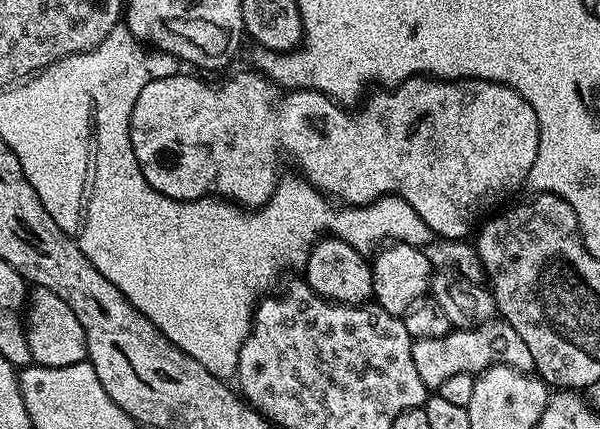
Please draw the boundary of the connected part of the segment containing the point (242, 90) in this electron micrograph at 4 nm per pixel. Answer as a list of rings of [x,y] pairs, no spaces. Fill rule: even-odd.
[[[253,68],[235,75],[234,78],[227,79],[226,82],[219,83],[218,86],[212,86],[211,83],[204,82],[201,78],[192,78],[189,74],[175,72],[166,78],[151,80],[151,84],[147,84],[147,88],[143,88],[143,92],[139,92],[139,100],[135,100],[135,108],[131,108],[131,120],[129,121],[131,148],[135,152],[135,160],[143,172],[147,184],[151,184],[151,188],[155,188],[155,192],[180,202],[220,196],[242,208],[259,207],[273,195],[279,175],[282,173],[282,171],[280,172],[281,157],[284,154],[289,154],[290,160],[301,169],[298,171],[315,189],[324,192],[330,199],[340,200],[344,205],[367,206],[374,198],[382,198],[390,192],[397,193],[400,198],[407,200],[407,204],[411,204],[415,208],[415,212],[421,214],[421,219],[428,222],[430,231],[435,232],[438,239],[468,239],[474,227],[486,217],[485,210],[492,211],[494,209],[492,206],[500,198],[509,198],[520,186],[526,185],[533,157],[539,152],[539,120],[533,117],[531,104],[525,102],[523,96],[516,94],[510,86],[487,84],[482,78],[454,78],[451,84],[447,84],[444,78],[418,76],[392,87],[388,92],[381,93],[385,94],[371,95],[372,93],[370,93],[364,99],[364,102],[366,101],[365,110],[357,110],[352,114],[349,111],[352,109],[342,108],[334,99],[329,98],[326,94],[320,94],[318,90],[278,88],[264,74]]]

